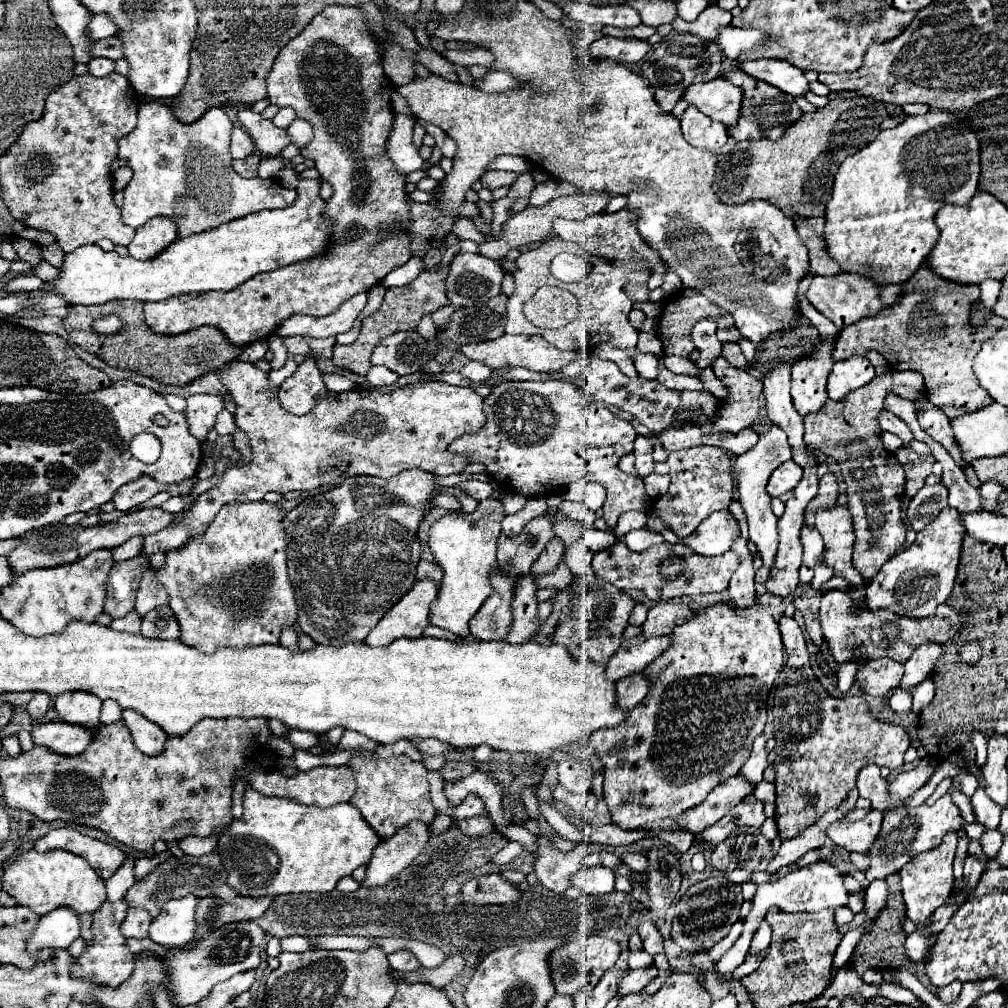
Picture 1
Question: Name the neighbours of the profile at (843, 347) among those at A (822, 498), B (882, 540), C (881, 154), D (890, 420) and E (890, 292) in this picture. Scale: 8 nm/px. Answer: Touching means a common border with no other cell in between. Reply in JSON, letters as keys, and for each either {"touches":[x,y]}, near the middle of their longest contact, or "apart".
{"A":"apart","B":{"touches":[913,371]},"C":{"touches":[914,273]},"D":"apart","E":{"touches":[899,298]}}

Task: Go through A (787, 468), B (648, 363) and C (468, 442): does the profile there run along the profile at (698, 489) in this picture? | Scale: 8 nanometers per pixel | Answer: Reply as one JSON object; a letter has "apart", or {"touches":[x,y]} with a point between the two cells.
{"A":"apart","B":"apart","C":{"touches":[659,516]}}

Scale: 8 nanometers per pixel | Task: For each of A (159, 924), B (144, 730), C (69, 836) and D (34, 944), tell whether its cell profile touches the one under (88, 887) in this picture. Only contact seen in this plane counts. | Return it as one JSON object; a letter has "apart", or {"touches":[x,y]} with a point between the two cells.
{"A":"apart","B":"apart","C":{"touches":[77,855]},"D":{"touches":[62,907]}}

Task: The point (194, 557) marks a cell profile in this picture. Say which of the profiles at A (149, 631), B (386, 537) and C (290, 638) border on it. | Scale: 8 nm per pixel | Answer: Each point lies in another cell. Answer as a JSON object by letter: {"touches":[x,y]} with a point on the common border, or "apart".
{"A":{"touches":[175,619]},"B":{"touches":[286,566]},"C":{"touches":[281,631]}}

